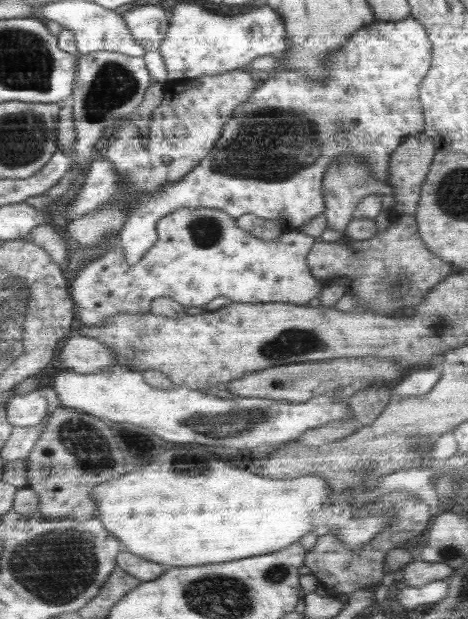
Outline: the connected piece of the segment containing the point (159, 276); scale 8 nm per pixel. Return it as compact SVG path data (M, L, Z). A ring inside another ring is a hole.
M184 206L159 221L159 243L149 250L137 266L131 266L127 262L123 242L117 242L115 248L91 260L75 277L71 292L82 322L89 326L99 326L125 313L145 316L152 312L153 302L163 297L174 298L184 307L206 305L217 298L251 304L315 303L323 284L315 280L306 257L317 240L298 231L285 230L281 237L266 242L251 235L249 231L242 230L235 220L235 217L221 209Z

